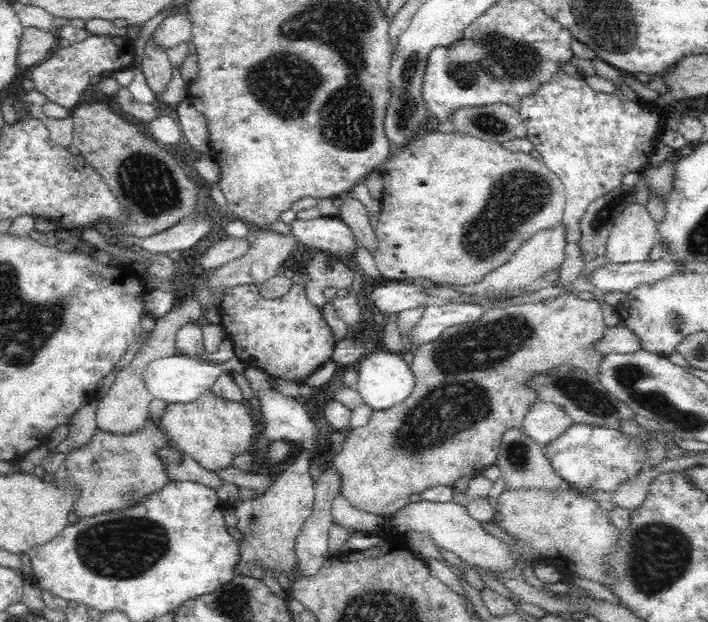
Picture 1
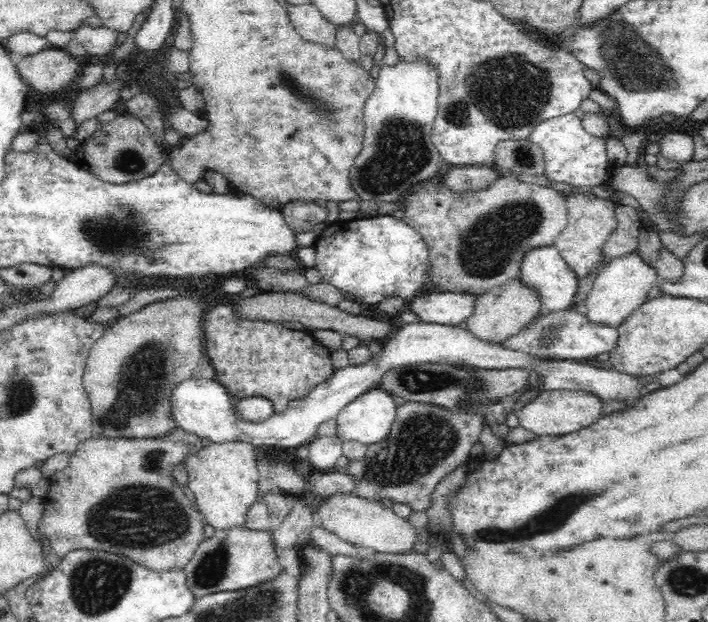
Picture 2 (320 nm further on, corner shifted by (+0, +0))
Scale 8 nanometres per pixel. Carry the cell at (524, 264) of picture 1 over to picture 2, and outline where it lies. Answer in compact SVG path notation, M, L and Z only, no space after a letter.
M516 277L474 297L472 312L466 320L467 328L482 340L500 344L507 336L518 333L532 317L535 317L540 312L540 306L541 291L522 281L522 277Z

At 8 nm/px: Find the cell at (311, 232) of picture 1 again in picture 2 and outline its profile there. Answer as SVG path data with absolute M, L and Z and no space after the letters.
M394 215L360 217L351 221L336 221L326 226L317 236L315 243L316 264L321 280L331 284L343 294L349 293L356 300L366 304L376 304L382 298L400 296L404 302L412 300L427 291L425 270L427 269L427 246L422 237L408 223Z

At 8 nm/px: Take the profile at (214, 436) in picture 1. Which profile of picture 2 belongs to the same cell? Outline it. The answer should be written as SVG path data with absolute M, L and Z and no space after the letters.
M248 441L213 442L185 454L188 487L194 494L198 511L204 521L216 529L244 525L248 506L254 504L259 492L258 446Z

